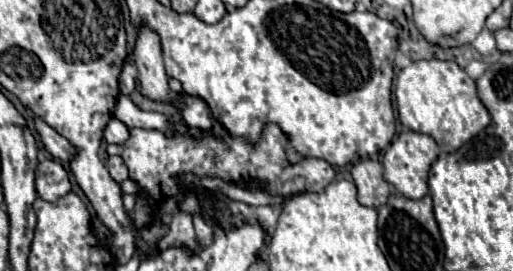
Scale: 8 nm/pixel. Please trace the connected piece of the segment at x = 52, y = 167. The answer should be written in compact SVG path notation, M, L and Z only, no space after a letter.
M43 160L35 168L35 188L39 198L55 202L71 190L71 182L65 168L59 162Z

